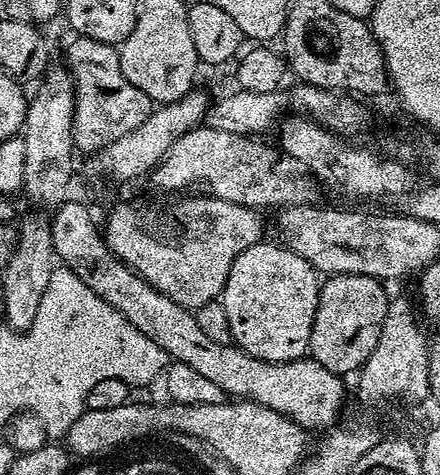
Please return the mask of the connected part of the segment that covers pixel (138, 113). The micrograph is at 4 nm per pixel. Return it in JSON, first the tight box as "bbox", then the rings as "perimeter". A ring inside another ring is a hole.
{"bbox":[66,35,154,154],"perimeter":[[[73,35],[71,39],[66,67],[72,77],[72,91],[76,93],[72,142],[77,153],[99,154],[110,142],[118,142],[118,138],[130,134],[130,130],[138,130],[154,111],[154,102],[122,74],[117,45],[85,36]]]}

